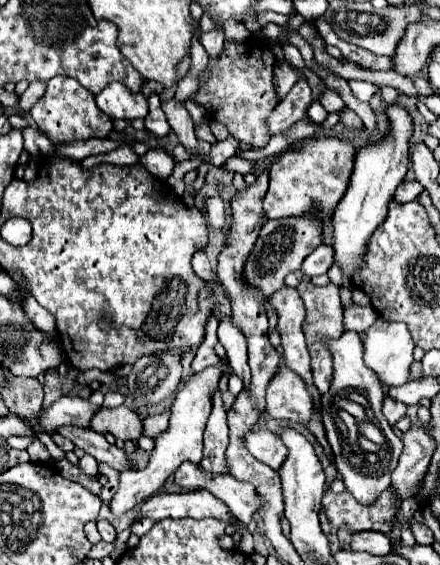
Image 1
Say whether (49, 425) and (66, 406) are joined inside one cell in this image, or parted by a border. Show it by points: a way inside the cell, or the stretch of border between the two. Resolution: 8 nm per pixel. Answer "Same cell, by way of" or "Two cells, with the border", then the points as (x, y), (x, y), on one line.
Same cell, by way of (49, 423)

